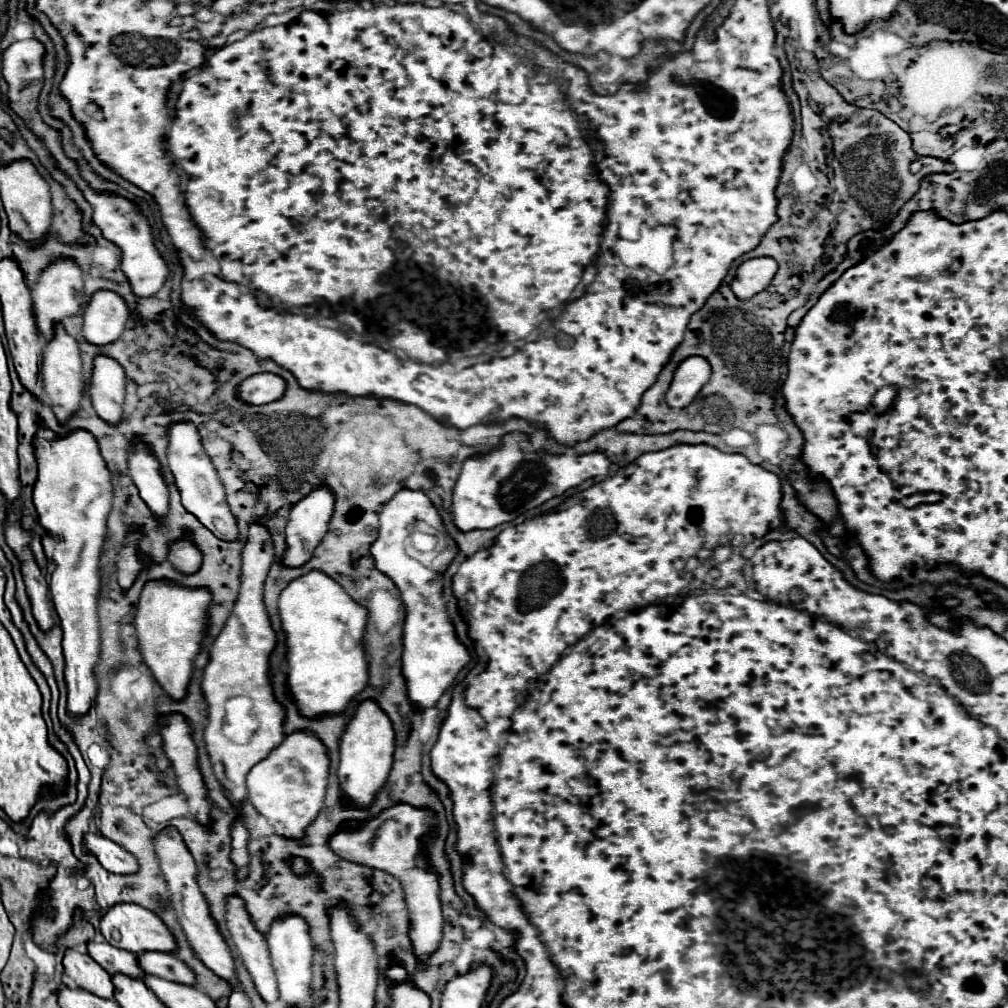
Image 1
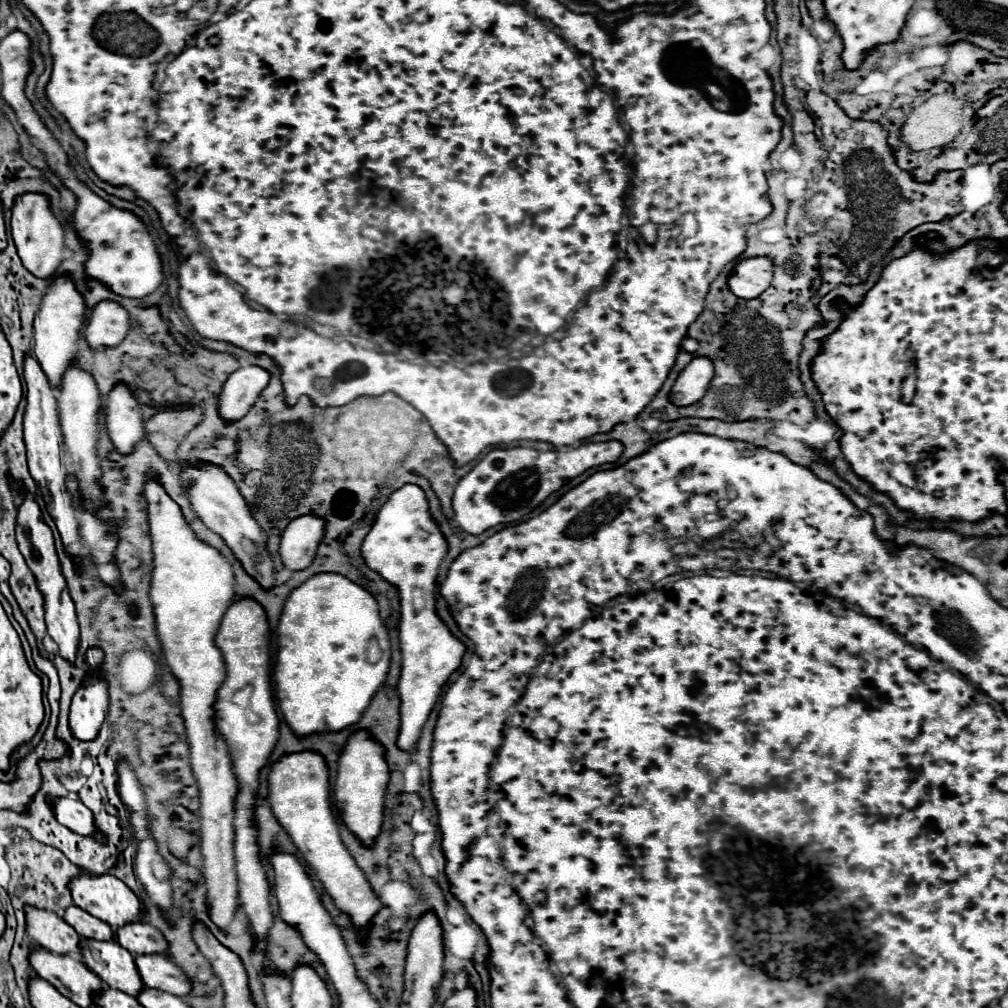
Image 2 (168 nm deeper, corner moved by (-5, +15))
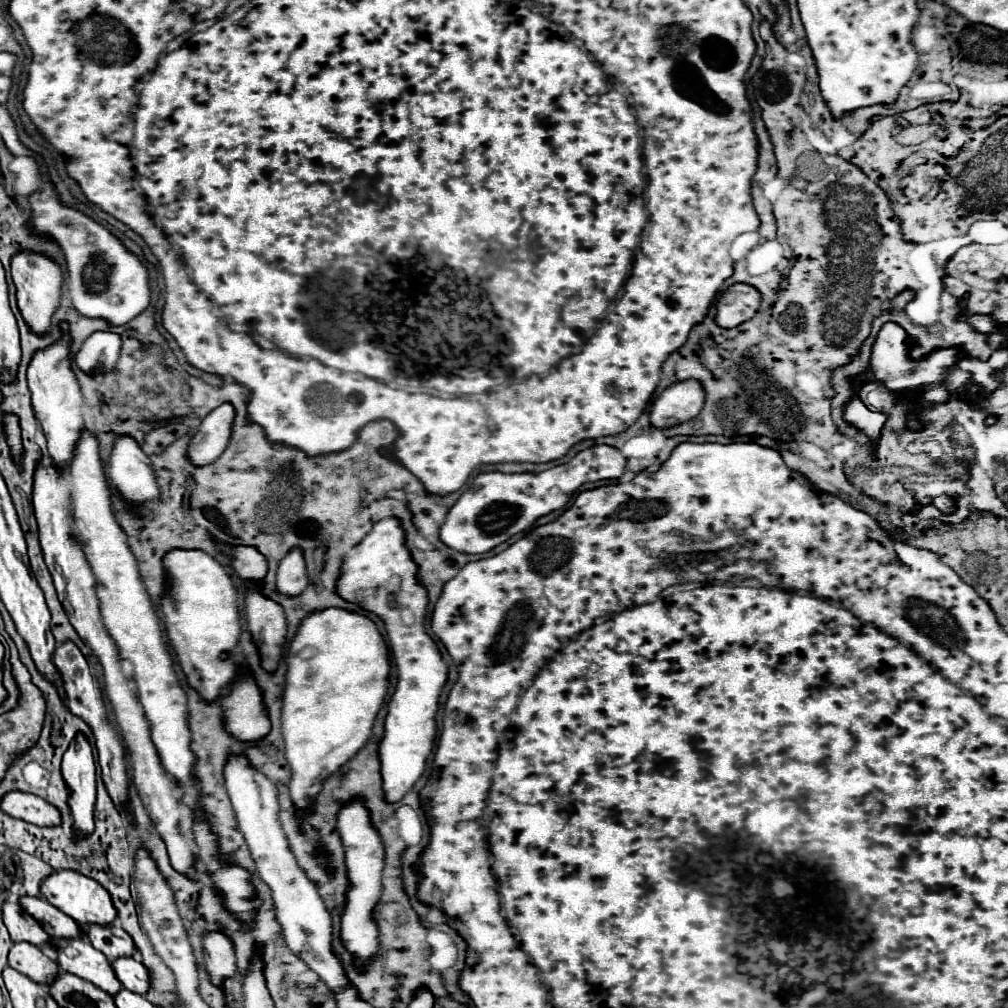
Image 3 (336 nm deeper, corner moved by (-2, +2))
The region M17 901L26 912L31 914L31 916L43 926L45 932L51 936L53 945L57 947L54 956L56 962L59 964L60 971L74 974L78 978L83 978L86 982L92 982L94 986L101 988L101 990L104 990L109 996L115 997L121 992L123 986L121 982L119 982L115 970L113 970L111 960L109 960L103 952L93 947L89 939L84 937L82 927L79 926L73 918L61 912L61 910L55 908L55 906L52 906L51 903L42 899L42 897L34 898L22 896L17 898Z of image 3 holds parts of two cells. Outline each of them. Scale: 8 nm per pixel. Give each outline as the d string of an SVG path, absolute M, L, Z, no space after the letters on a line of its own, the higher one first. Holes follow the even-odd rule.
M22 896L17 898L21 907L26 910L41 926L51 939L83 938L83 929L73 918L52 906L47 900Z
M87 937L62 940L53 938L52 943L57 947L54 956L60 971L92 982L109 996L115 997L121 992L123 986L113 970L111 960L94 948Z

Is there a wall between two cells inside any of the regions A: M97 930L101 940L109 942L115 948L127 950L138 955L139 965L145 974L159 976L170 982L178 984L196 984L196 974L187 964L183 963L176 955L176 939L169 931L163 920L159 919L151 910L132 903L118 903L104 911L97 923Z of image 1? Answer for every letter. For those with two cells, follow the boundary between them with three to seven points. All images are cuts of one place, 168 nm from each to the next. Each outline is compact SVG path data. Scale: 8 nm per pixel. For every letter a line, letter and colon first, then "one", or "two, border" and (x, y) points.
A: two, border (175, 953), (144, 951), (137, 954)

